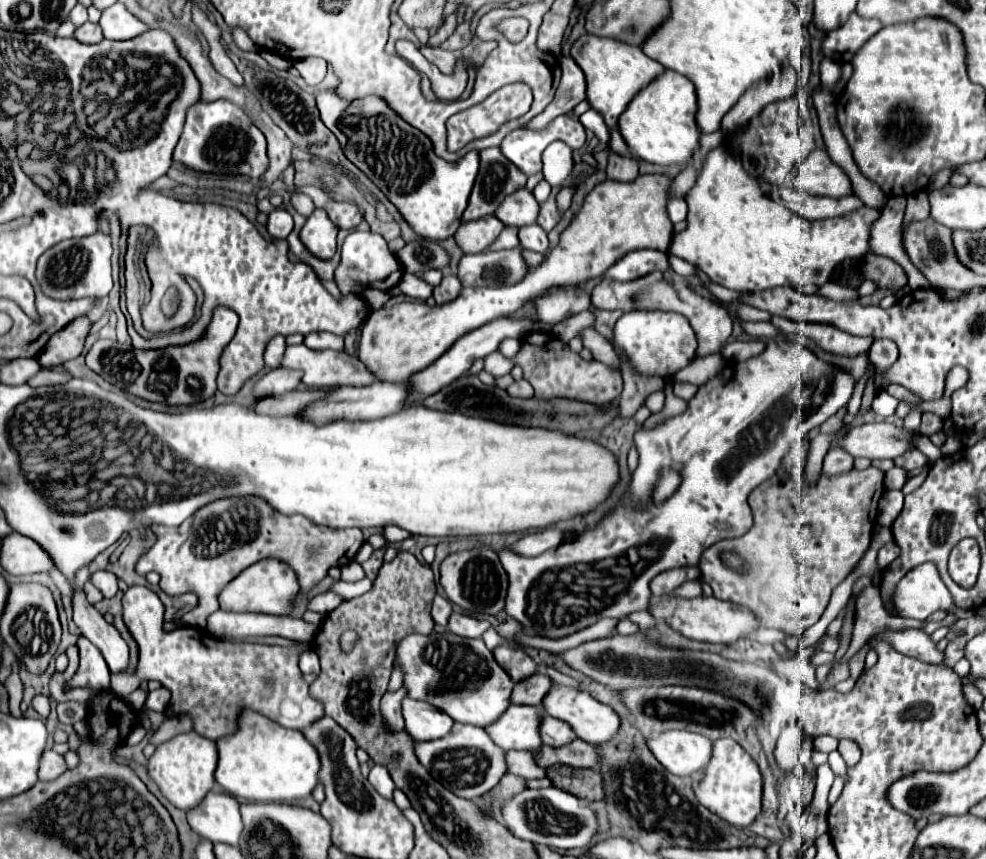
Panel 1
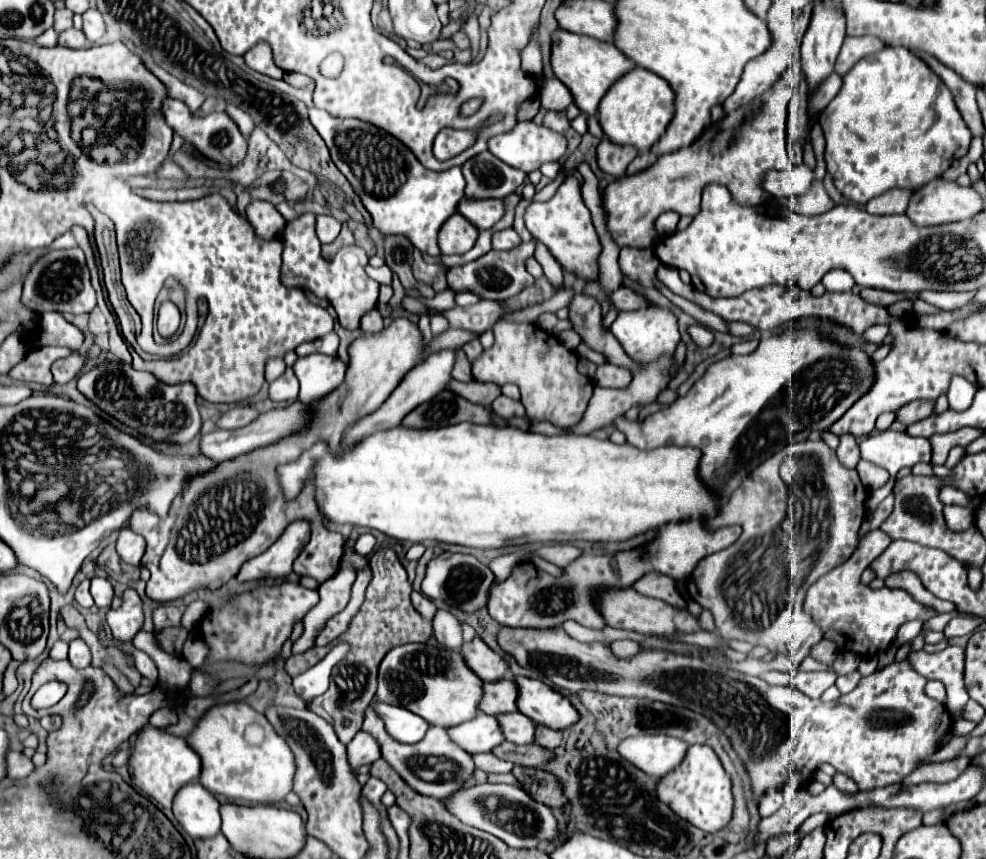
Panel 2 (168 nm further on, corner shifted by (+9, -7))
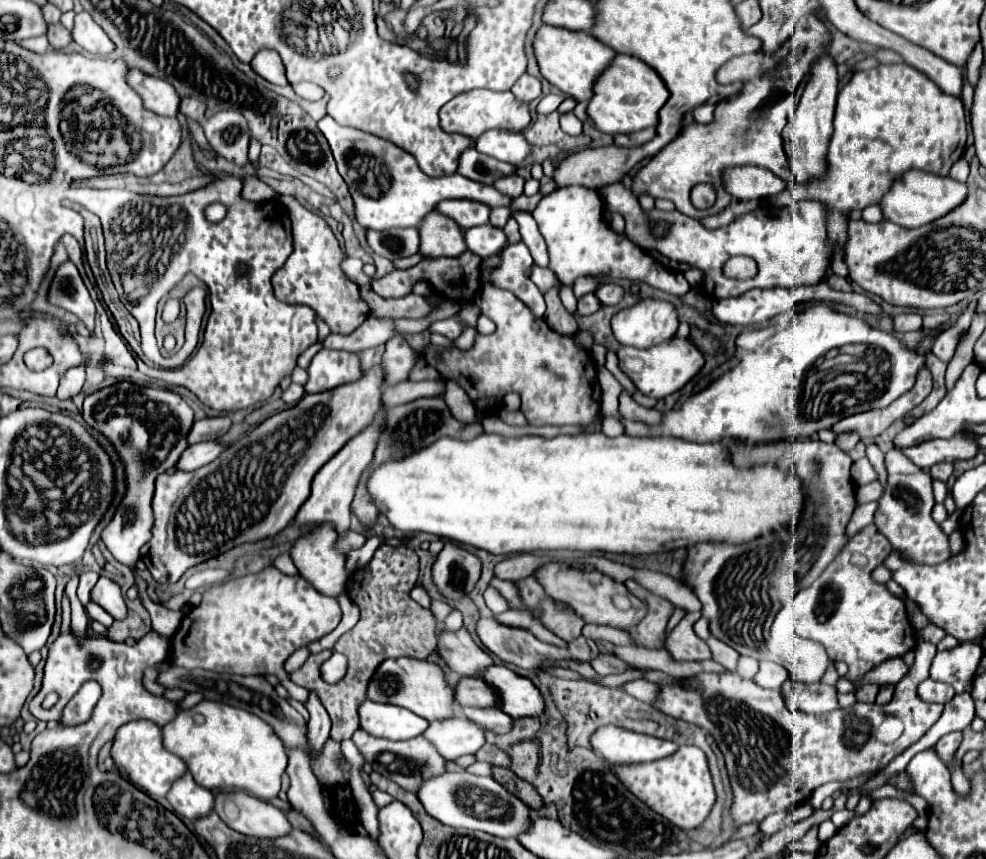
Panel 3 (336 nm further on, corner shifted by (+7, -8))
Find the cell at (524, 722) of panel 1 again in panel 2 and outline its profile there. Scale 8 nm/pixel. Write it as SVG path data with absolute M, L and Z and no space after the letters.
M481 712L461 726L447 728L447 734L449 738L453 738L453 742L457 742L457 746L465 748L469 754L489 752L503 742L503 734L495 716L487 716Z

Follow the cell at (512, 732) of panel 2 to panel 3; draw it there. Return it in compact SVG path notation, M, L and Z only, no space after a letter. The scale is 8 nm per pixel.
M465 707L463 715L469 717L471 721L479 723L481 727L497 733L497 735L505 735L505 733L509 733L513 729L513 717L509 717L501 709L483 711L483 709L475 709L475 707Z

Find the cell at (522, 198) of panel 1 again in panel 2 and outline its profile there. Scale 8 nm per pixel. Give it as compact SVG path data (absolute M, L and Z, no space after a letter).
M485 198L481 202L461 200L457 212L465 216L473 226L477 226L477 230L487 230L503 216L503 202L493 198Z

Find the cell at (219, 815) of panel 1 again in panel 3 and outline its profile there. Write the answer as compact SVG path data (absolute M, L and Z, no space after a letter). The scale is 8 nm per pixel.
M187 773L183 775L183 779L175 781L175 787L171 787L171 791L167 793L167 801L173 805L179 817L197 821L213 811L215 797L209 789L199 787L195 779Z

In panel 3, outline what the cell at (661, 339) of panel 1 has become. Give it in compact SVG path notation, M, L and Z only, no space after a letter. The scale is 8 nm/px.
M643 299L633 307L615 313L611 327L621 345L649 349L675 337L679 319L671 303L661 299Z

